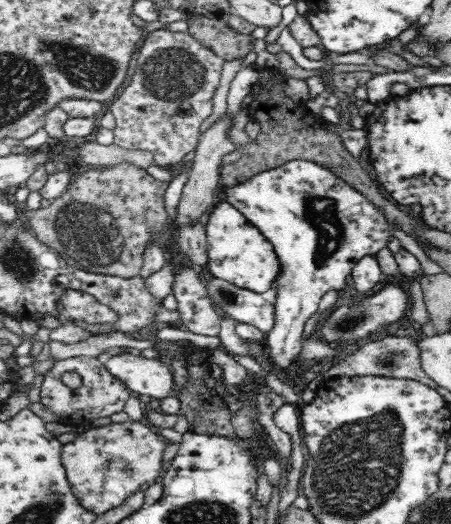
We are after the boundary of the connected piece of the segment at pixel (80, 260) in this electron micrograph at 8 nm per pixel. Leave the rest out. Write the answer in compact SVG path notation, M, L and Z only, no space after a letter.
M122 162L118 166L87 171L46 208L22 208L18 209L18 213L33 235L57 251L67 265L75 267L80 272L133 278L138 277L143 268L145 242L152 237L156 242L163 242L164 232L170 222L164 206L164 193L168 183L154 178L145 170L138 169L138 165Z

